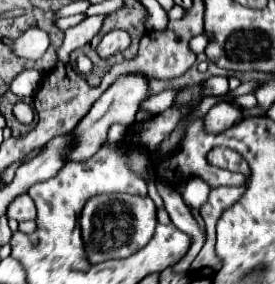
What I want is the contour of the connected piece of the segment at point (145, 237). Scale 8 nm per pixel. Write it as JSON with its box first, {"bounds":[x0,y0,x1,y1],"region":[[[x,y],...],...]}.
{"bounds":[80,193,156,263],"region":[[[114,193],[98,195],[84,205],[80,215],[80,227],[82,227],[86,257],[90,263],[130,257],[152,239],[154,227],[156,227],[156,207],[150,197],[114,195]]]}

